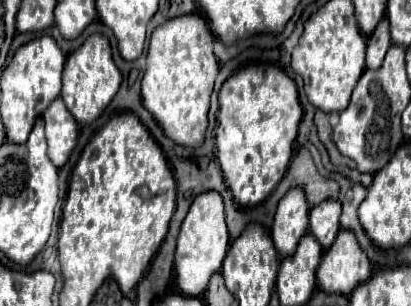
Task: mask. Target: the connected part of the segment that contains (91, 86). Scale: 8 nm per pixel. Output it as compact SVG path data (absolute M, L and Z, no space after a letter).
M91 34L75 52L69 54L65 62L61 98L79 124L89 124L113 100L113 96L119 90L119 84L121 84L121 72L113 62L109 40L101 34Z

